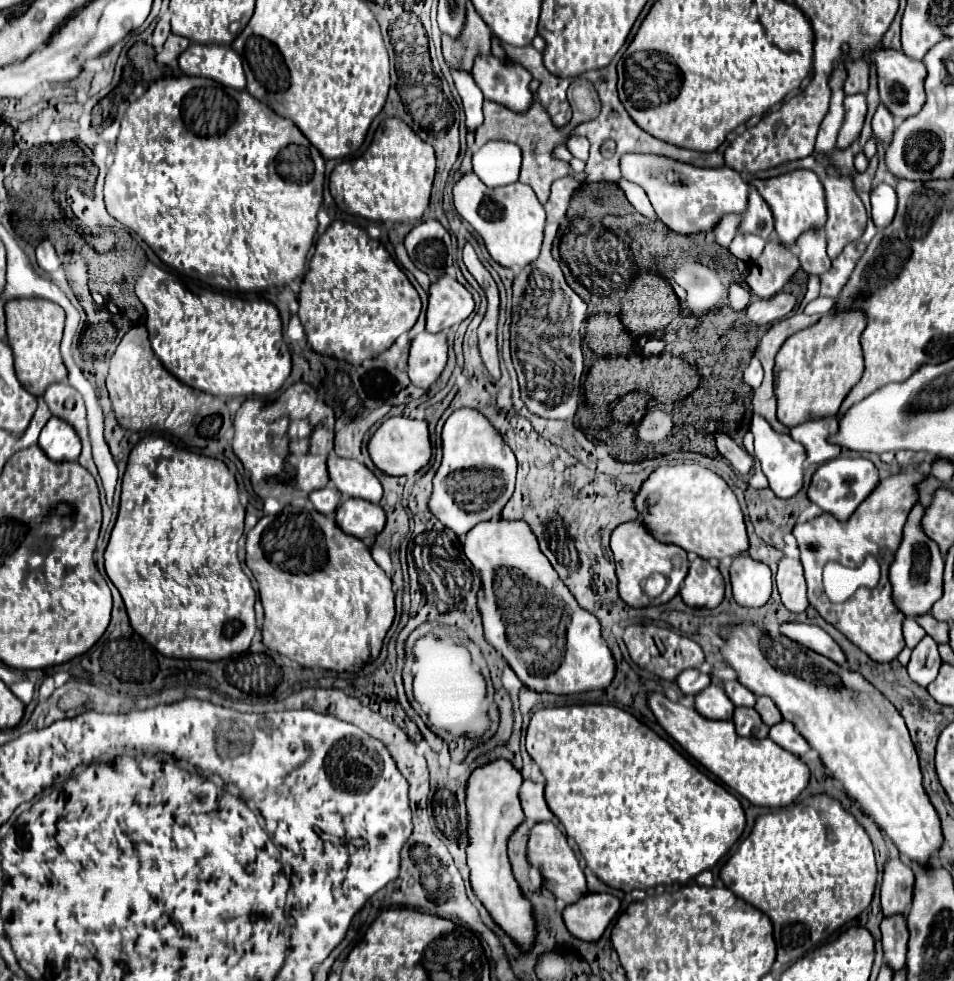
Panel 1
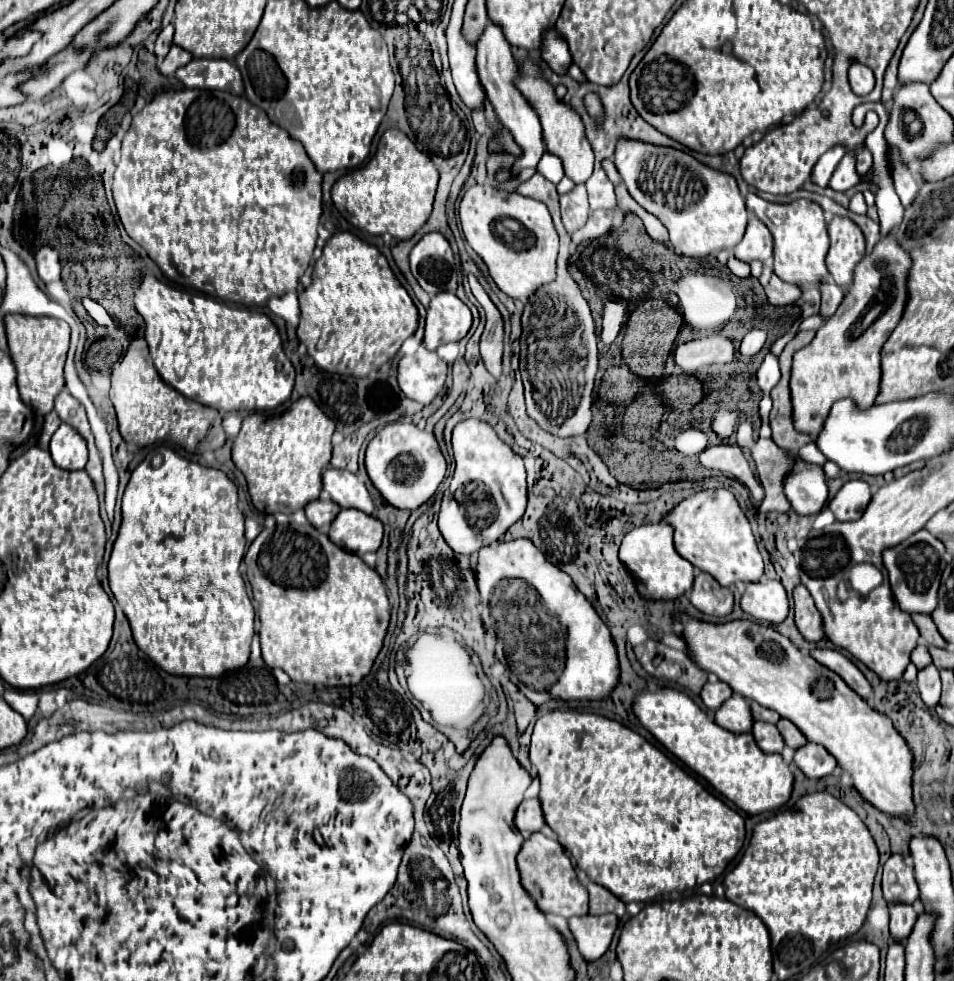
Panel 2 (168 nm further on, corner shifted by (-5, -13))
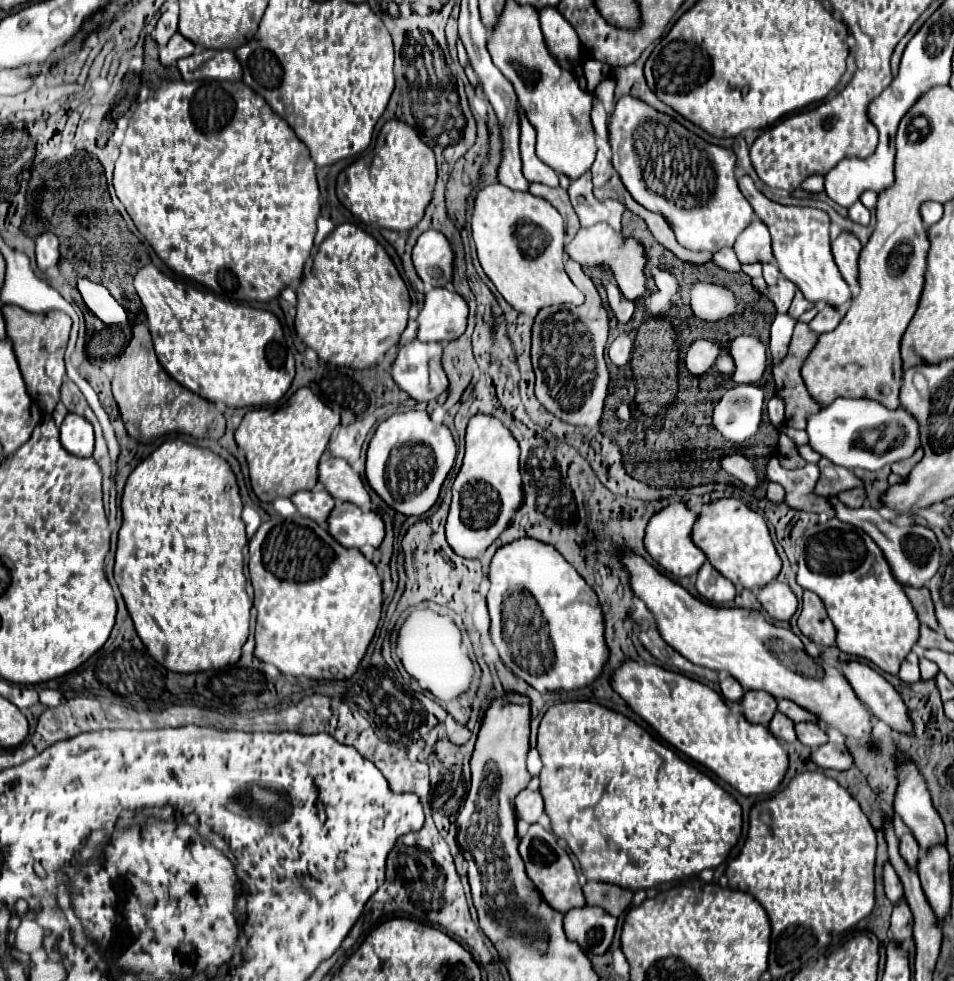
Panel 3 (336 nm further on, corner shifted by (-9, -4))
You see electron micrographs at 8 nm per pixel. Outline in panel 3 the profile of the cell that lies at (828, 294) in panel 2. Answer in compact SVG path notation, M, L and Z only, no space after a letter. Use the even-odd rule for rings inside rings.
M823 303L817 309L819 309L819 313L809 321L809 329L819 335L833 331L837 327L837 323L841 321L841 309L831 309L829 305L823 305Z

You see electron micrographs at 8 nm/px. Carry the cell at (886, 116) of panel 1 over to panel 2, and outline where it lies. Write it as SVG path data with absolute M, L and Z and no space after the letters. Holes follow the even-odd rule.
M891 148L891 174L893 174L895 190L897 190L897 196L903 204L903 208L909 208L913 204L913 200L917 198L919 182L913 176L913 172L907 170L907 166L903 166L899 162L899 152L895 148Z

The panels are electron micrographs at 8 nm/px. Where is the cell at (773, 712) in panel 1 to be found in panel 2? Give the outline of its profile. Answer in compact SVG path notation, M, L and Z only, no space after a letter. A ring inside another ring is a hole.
M779 720L779 732L783 734L783 738L785 738L785 744L789 746L789 748L801 748L801 746L805 746L807 744L807 738L797 730L797 726L793 724L793 722L789 722L789 720Z

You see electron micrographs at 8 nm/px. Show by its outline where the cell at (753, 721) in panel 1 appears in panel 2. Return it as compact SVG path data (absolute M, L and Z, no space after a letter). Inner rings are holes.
M755 722L753 726L753 736L759 748L763 748L765 752L781 752L785 742L783 736L779 734L775 724L767 724L767 722Z

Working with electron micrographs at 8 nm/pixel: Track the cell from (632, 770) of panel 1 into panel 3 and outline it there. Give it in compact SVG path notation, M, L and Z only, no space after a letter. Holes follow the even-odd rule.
M567 701L567 703L557 703L551 705L539 725L539 737L537 737L537 751L543 761L543 769L539 773L541 779L541 795L545 799L545 813L551 819L551 829L557 837L565 839L569 849L577 855L581 863L581 871L589 881L605 881L613 885L621 885L623 889L639 891L639 889L649 889L659 883L675 881L675 879L685 879L699 875L703 869L715 869L719 867L727 857L729 851L737 845L741 837L741 827L743 827L743 817L741 817L741 805L727 793L723 791L717 783L713 783L705 773L683 761L673 749L665 747L657 739L653 739L643 727L639 727L635 721L627 719L621 713L615 713L599 703L591 701Z

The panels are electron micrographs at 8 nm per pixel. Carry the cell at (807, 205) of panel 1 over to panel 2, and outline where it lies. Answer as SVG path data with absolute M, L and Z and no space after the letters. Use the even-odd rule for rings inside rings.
M749 192L745 196L747 210L751 210L771 232L773 236L773 254L775 254L775 274L789 284L807 288L809 284L829 282L829 272L825 258L829 250L827 225L823 220L823 210L811 200L795 200L791 204L771 204L761 200L757 194Z

